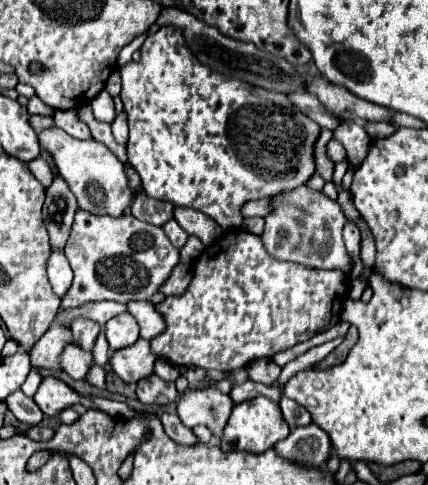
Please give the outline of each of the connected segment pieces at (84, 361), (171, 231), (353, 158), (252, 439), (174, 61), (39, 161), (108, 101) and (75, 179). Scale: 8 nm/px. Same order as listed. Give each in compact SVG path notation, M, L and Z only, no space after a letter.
M67 344L59 356L61 370L67 372L71 378L85 378L89 364L93 364L91 352L85 352L73 344Z
M175 220L165 222L161 228L163 228L163 232L169 236L169 240L171 240L171 244L173 244L175 248L181 248L181 246L185 244L185 240L187 240L187 232L185 232Z
M341 118L339 122L341 126L333 130L333 138L343 144L343 148L347 150L347 160L357 168L361 158L367 156L367 146L371 140L363 126L357 126L355 122L345 120L345 118Z
M257 396L257 398L245 400L241 404L235 404L231 418L229 418L225 432L223 432L221 448L223 450L245 450L245 452L261 454L261 452L273 448L275 442L279 442L281 438L287 438L287 436L289 436L289 426L283 420L279 404L271 402L269 398Z
M161 26L155 34L149 34L147 40L141 46L141 60L139 62L127 62L119 68L121 80L123 80L123 90L121 90L121 100L125 104L127 116L129 116L129 140L127 140L127 158L133 164L133 168L139 172L141 180L143 180L143 188L151 198L157 200L167 200L173 202L175 206L189 206L195 208L207 216L211 216L223 230L233 230L239 228L239 222L243 220L239 208L243 202L247 200L259 200L259 198L269 198L275 196L277 192L283 190L293 190L301 184L305 184L315 166L313 166L313 144L319 136L319 126L313 124L313 120L309 120L307 116L301 116L301 112L297 112L293 106L289 106L289 100L285 94L277 94L277 92L269 92L263 88L257 88L253 84L245 84L245 80L233 80L227 76L221 76L217 72L209 72L209 68L205 68L203 64L199 64L195 60L195 56L185 48L185 42L181 40L181 32L177 32L177 28L169 28L169 26Z
M35 158L35 160L31 160L31 162L29 162L29 170L39 178L39 182L41 182L45 188L51 184L53 174L51 174L51 168L45 164L43 158Z
M103 90L93 98L93 114L99 122L113 122L115 120L115 102L113 98Z
M57 126L41 130L37 136L41 148L51 154L61 178L69 184L71 192L75 194L79 208L85 208L87 212L93 214L109 216L121 216L121 212L127 212L127 206L131 204L127 176L123 172L123 164L105 144L97 140L75 140Z

